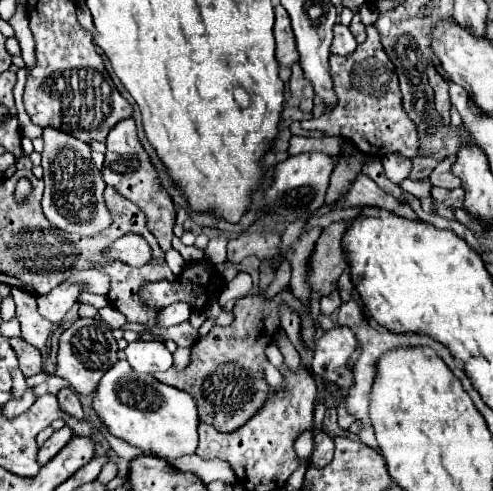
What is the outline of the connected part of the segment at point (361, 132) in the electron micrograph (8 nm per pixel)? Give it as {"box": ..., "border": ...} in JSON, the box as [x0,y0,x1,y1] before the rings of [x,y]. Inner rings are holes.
{"box":[301,25,417,159],"border":[[[369,25],[365,43],[357,45],[351,55],[331,55],[329,69],[337,95],[335,109],[319,119],[313,117],[309,121],[301,121],[301,127],[305,131],[321,131],[325,135],[347,139],[365,155],[381,157],[387,153],[401,153],[413,159],[417,155],[417,131],[401,107],[401,91],[395,67],[381,47],[377,29]]]}

